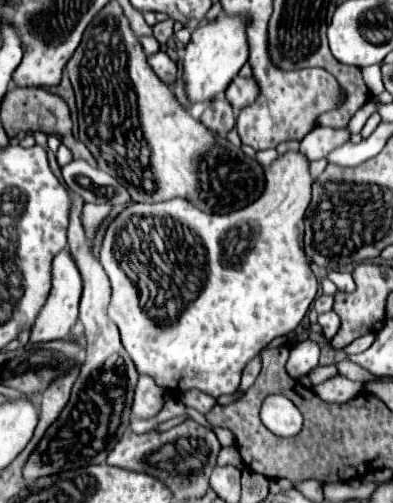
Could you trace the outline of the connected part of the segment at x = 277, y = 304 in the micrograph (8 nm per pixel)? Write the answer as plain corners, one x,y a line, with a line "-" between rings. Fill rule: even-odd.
286,153
278,157
266,171
266,189
262,197
250,203
246,209
238,209
238,213
210,215
190,205
190,201
186,199
170,199
164,203
130,203
124,211
120,211
110,221
100,247
100,263
112,283
112,301
108,307
108,317
118,325
122,335
122,345
128,351
140,375
152,377
158,383
158,387
172,393
186,393
190,389
198,389
212,397
232,395
240,385
240,377
248,361
252,361
272,339
288,335
300,325
318,291
318,279
310,269
310,261
304,255
304,247
300,245
300,233
304,227
302,219
310,203
310,187
312,187
312,177
308,171
308,161
300,153

